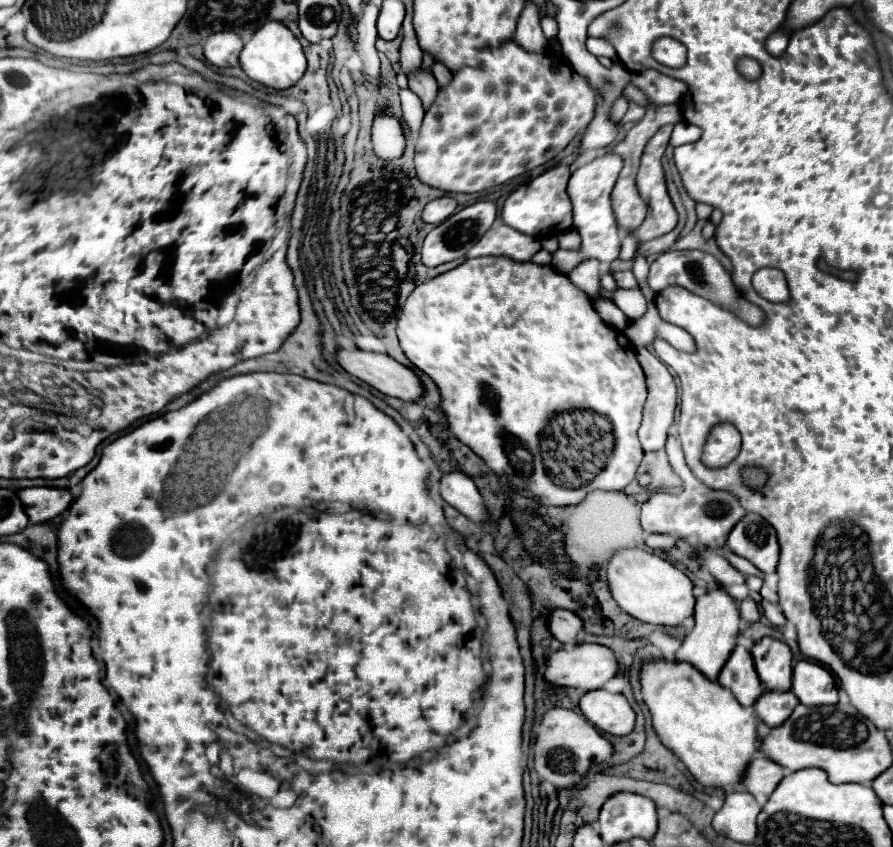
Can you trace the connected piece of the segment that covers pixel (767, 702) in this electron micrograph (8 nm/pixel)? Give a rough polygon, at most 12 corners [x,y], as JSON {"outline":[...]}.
{"outline":[[763,692],[757,718],[777,728],[799,700],[793,692]]}

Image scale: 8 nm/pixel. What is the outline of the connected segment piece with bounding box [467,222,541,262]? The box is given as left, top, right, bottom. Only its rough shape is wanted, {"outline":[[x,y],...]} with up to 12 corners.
{"outline":[[503,222],[491,226],[467,252],[531,260],[541,250],[525,236]]}

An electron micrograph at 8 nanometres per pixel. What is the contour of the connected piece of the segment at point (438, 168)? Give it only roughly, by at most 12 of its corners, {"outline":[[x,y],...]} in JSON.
{"outline":[[479,48],[425,112],[419,180],[481,192],[585,132],[547,52]]}

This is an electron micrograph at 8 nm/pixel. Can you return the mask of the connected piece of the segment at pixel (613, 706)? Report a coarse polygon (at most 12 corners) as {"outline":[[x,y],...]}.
{"outline":[[591,690],[583,716],[603,732],[625,736],[635,712],[623,694]]}

